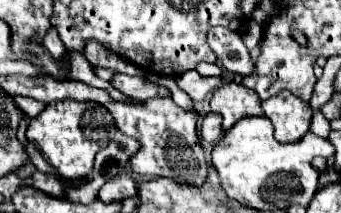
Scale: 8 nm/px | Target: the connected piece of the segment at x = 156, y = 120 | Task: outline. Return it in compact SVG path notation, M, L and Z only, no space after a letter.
M107 94L103 106L113 114L117 128L141 144L139 152L129 160L133 172L145 176L167 176L179 184L201 186L205 182L207 162L195 132L195 122L199 118L195 110L183 110L171 96L155 96L145 102L117 102Z

